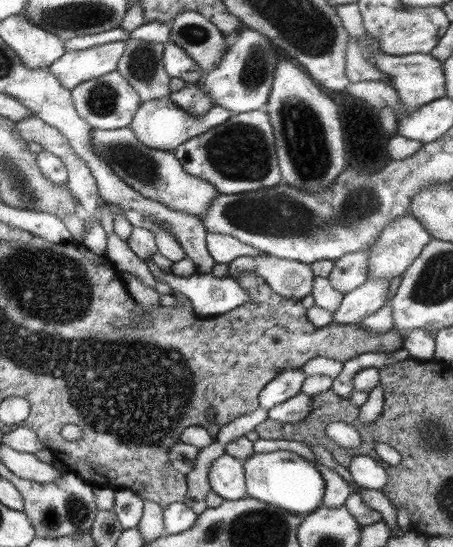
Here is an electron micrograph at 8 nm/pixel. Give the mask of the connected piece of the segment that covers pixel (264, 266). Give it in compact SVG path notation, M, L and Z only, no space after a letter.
M238 256L227 264L227 276L236 280L240 273L254 271L270 290L288 300L301 300L311 294L312 269L308 264L275 256Z

